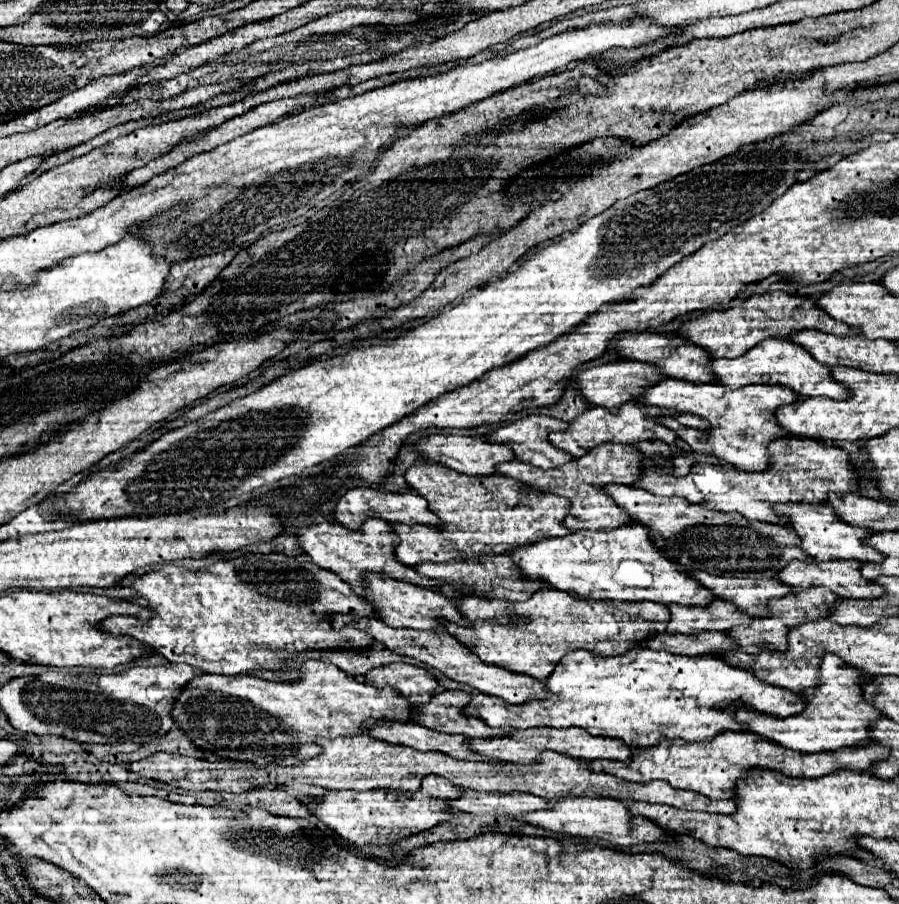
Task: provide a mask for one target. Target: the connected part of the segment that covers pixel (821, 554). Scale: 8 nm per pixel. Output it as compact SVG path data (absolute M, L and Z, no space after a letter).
M772 503L772 509L778 517L786 519L786 525L790 525L796 535L802 539L800 549L806 551L814 559L858 559L858 561L876 561L880 563L880 553L872 551L870 547L864 547L860 543L860 535L868 535L868 529L854 527L848 523L842 523L836 519L834 511L826 505L812 505L812 503Z

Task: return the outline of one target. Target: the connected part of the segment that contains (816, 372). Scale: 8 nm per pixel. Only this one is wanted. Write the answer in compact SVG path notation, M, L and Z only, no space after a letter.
M764 339L744 355L736 359L712 359L708 367L714 373L716 383L726 385L730 389L744 387L750 383L768 383L784 385L800 397L830 397L830 399L848 397L848 391L832 379L828 365L820 365L816 359L812 359L812 355L806 349L794 345L788 339Z

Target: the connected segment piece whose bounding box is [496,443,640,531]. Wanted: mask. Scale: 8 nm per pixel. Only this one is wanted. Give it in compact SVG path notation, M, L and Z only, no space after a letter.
M602 443L592 447L586 455L580 457L580 467L578 459L568 461L564 469L556 467L548 471L522 463L518 459L496 465L496 473L520 481L526 489L566 497L570 501L570 511L564 517L564 525L568 531L600 529L600 487L610 483L632 485L632 479L636 479L636 471L640 471L640 455L636 455L636 449L632 449L632 445L616 445L616 443Z

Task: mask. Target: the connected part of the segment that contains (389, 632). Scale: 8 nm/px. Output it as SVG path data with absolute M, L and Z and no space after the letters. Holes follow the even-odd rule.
M332 615L330 623L334 629L340 629L346 623L358 627L358 629L364 629L370 637L374 637L378 643L386 645L390 651L400 653L400 655L410 655L410 657L414 657L422 663L428 663L434 669L442 671L448 679L454 679L458 683L466 683L478 691L484 691L488 695L496 695L508 703L524 703L524 699L532 699L532 695L548 695L548 691L544 691L544 685L540 681L536 681L534 677L512 673L512 671L500 669L496 665L482 663L476 655L472 655L472 651L468 651L468 647L464 647L448 631L418 631L418 629L406 629L406 627L396 629L396 627L388 627L384 621L380 621L376 617L366 617L360 621L354 615ZM360 621L366 621L366 625Z

